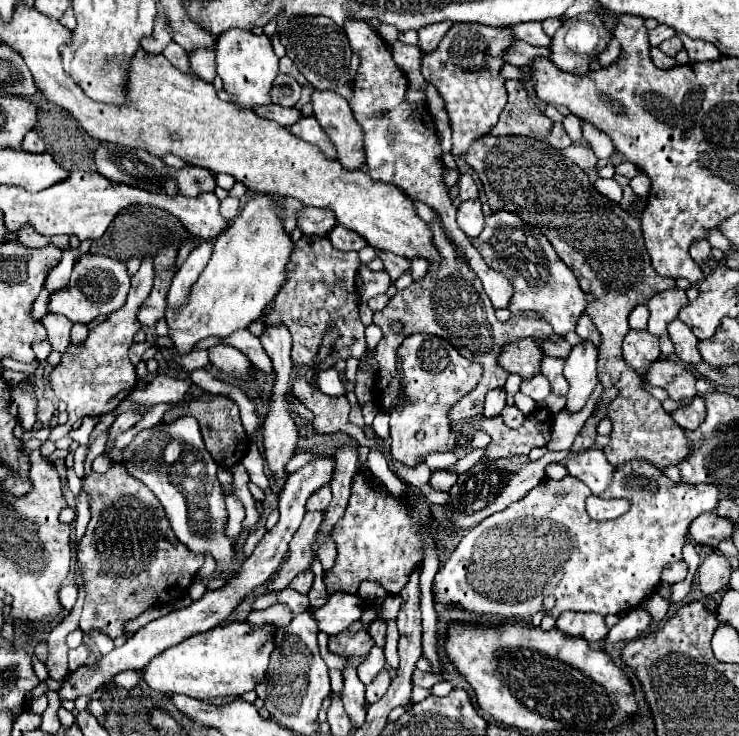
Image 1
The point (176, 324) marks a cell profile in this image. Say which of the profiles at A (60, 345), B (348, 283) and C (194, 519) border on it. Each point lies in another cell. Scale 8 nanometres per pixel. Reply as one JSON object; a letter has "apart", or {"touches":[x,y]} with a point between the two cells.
{"A":"apart","B":{"touches":[285,272]},"C":"apart"}

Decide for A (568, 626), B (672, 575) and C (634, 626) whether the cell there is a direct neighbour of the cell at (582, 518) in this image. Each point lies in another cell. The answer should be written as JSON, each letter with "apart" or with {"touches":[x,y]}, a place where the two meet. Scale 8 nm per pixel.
{"A":{"touches":[581,612]},"B":{"touches":[666,566]},"C":{"touches":[632,609]}}

